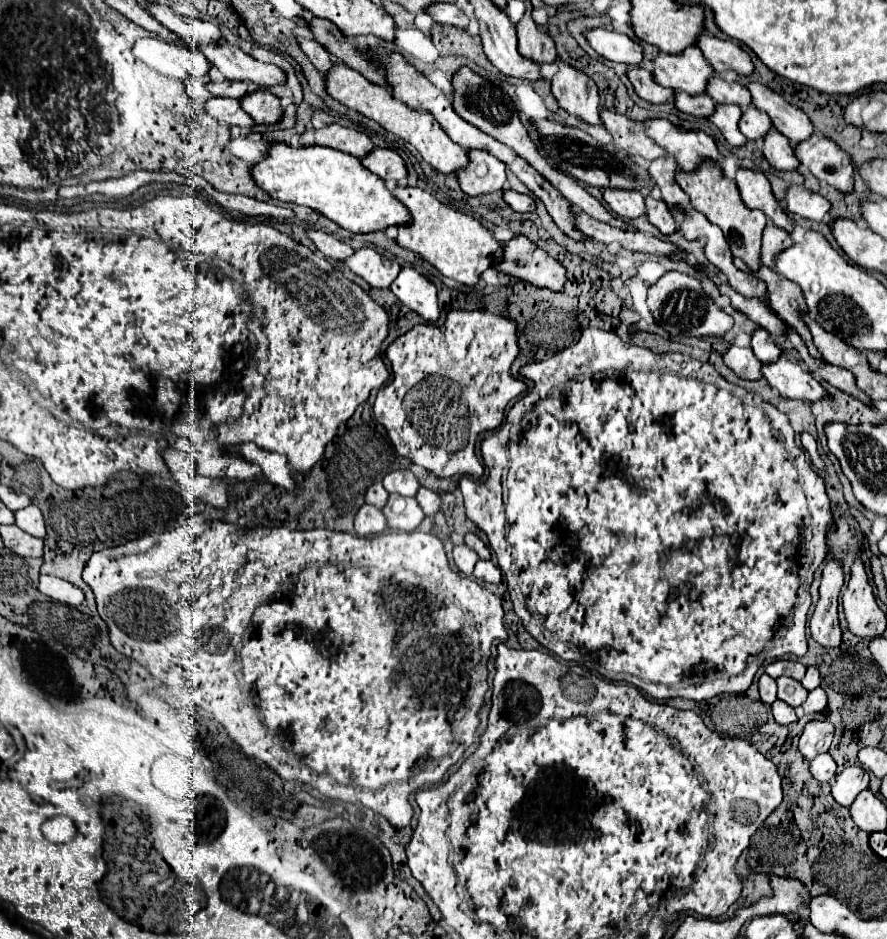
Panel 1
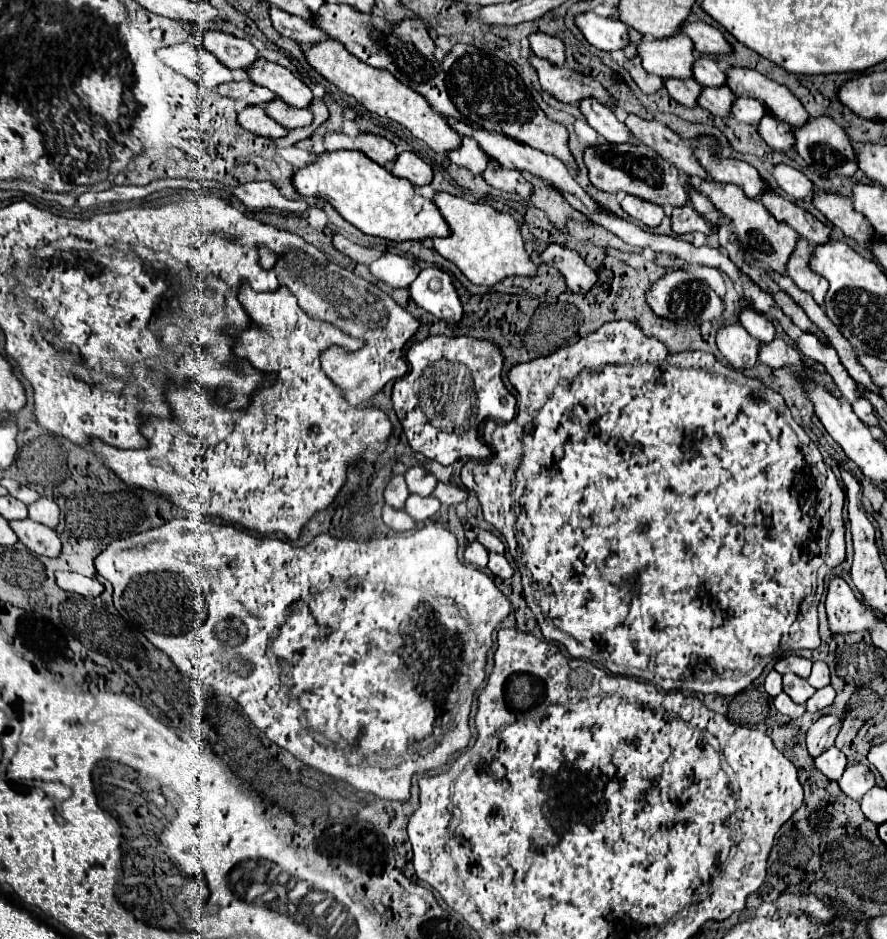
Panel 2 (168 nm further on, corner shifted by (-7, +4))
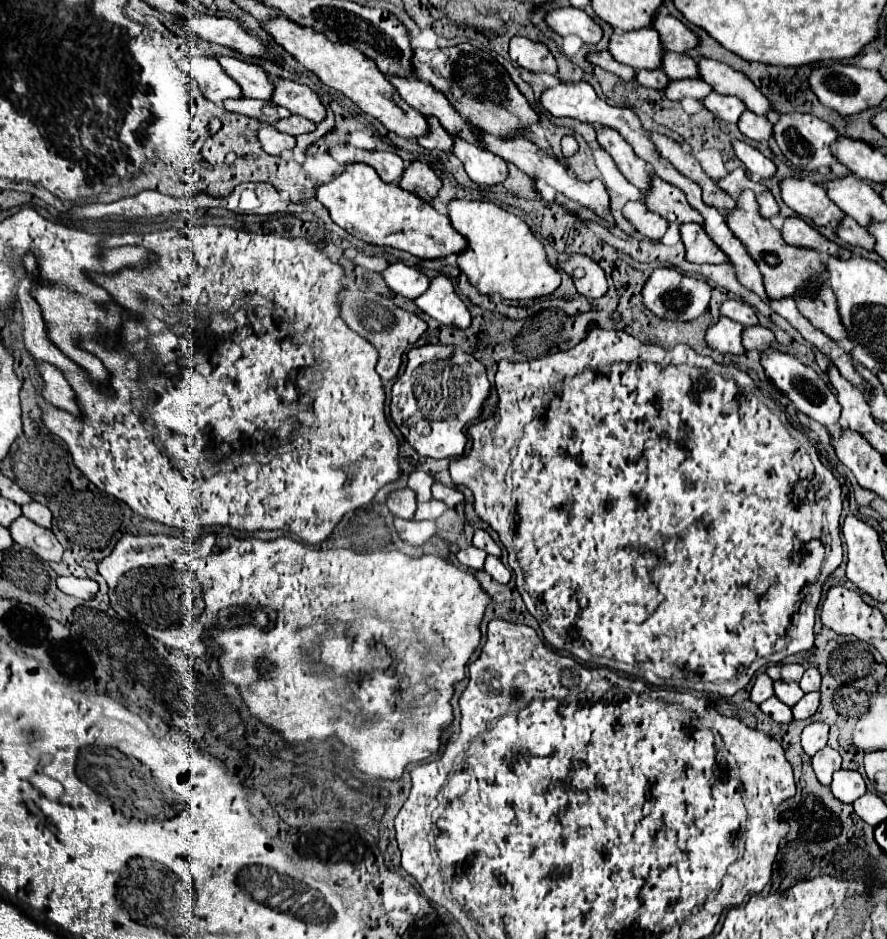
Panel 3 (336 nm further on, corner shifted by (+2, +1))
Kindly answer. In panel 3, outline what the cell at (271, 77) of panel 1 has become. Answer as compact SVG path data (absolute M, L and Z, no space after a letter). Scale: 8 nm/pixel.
M280 76L272 78L272 84L274 84L274 94L272 94L274 104L284 106L292 114L304 116L312 122L324 120L326 110L324 110L320 98L316 96L316 92L312 92L308 86L296 84L292 80L284 80Z

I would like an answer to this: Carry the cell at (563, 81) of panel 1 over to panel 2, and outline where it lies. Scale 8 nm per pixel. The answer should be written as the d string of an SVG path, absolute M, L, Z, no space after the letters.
M583 99L581 111L587 117L589 125L607 139L607 143L633 143L629 129L621 123L611 109L601 105L597 99Z

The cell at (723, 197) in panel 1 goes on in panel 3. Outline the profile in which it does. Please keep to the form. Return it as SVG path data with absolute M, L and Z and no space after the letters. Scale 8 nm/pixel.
M742 190L738 194L736 208L728 210L728 214L726 214L726 224L732 230L732 234L746 246L752 260L758 264L770 298L794 296L796 292L800 292L808 286L814 286L814 282L822 282L824 276L820 276L820 274L824 274L824 264L820 262L818 252L810 250L810 248L786 244L782 240L780 232L770 224L770 220L762 218L758 214L758 204L756 204L752 190Z

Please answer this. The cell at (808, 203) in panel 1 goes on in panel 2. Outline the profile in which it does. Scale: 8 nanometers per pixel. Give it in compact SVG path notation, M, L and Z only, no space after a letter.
M779 163L773 167L773 177L787 195L793 195L797 199L805 199L805 197L813 195L813 189L815 189L813 183L801 171L797 171L793 167Z

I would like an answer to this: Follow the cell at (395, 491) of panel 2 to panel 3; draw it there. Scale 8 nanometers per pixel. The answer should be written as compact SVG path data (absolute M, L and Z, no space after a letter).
M402 488L402 490L394 490L388 494L386 498L386 506L394 516L400 518L412 518L414 510L416 510L416 496L410 488Z

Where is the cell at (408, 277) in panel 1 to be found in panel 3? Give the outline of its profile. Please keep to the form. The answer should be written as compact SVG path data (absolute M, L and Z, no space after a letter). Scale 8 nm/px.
M434 276L428 290L414 302L424 314L436 318L444 326L456 326L462 330L470 326L470 312L456 296L454 286L446 276Z

